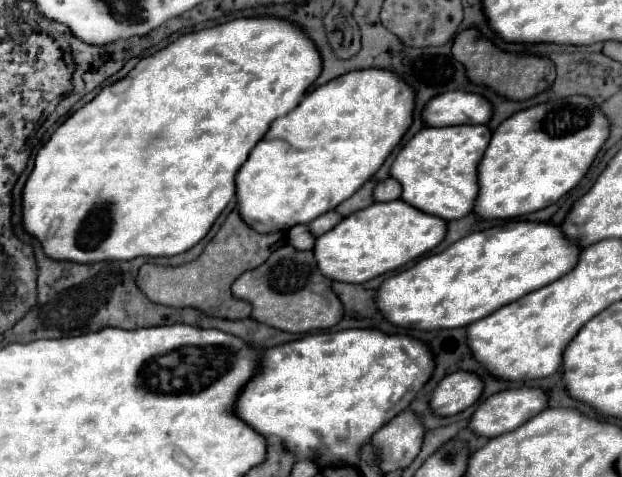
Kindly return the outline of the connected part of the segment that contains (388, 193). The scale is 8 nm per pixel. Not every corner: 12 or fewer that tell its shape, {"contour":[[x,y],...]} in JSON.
{"contour":[[393,177],[377,183],[375,201],[401,197],[399,181]]}

